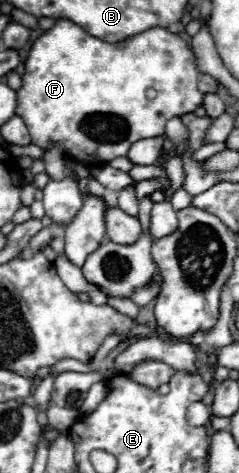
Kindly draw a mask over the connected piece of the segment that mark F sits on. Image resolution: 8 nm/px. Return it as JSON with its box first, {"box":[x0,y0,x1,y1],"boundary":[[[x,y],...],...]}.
{"box":[16,18,204,166],"boundary":[[[60,18],[32,44],[22,80],[24,84],[18,90],[16,114],[28,126],[32,144],[46,148],[48,144],[56,142],[66,152],[66,158],[86,166],[126,156],[128,148],[142,138],[162,136],[164,124],[170,118],[182,116],[184,112],[194,112],[204,98],[204,94],[198,92],[200,70],[196,68],[192,48],[182,36],[160,26],[110,44],[90,36],[72,20]]]}

